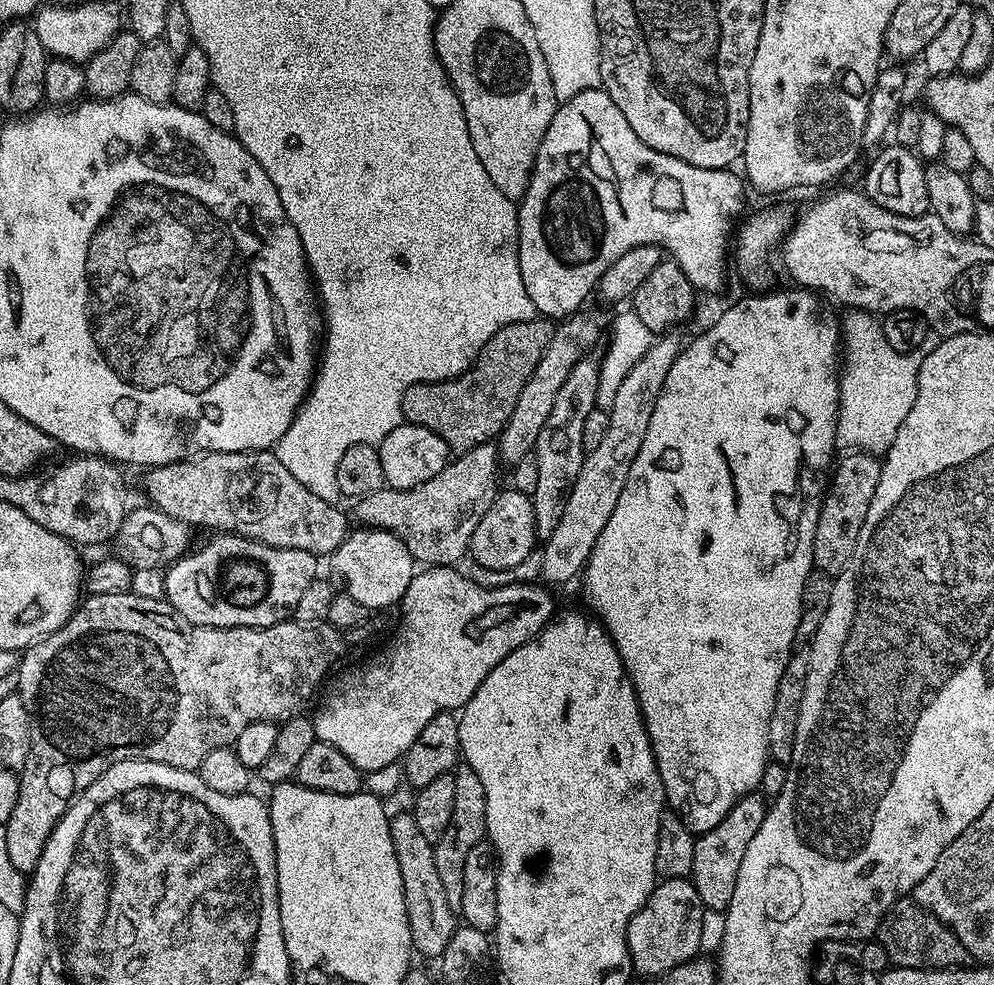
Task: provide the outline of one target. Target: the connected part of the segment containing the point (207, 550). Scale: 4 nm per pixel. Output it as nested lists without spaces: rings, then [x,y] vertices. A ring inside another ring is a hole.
[[[212,534],[201,548],[193,547],[179,560],[167,565],[164,572],[164,595],[169,604],[182,618],[202,626],[215,628],[269,628],[279,620],[289,619],[292,609],[298,606],[298,598],[310,582],[317,579],[317,557],[306,550],[275,548],[259,544],[246,536]]]

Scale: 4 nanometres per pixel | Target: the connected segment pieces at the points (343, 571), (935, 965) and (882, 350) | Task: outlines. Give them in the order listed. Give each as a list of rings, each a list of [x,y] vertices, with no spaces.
[[[363,526],[349,531],[344,537],[342,546],[334,550],[330,557],[332,563],[331,575],[338,581],[339,587],[354,602],[362,602],[369,610],[376,608],[395,609],[404,599],[413,576],[418,571],[417,561],[412,559],[410,550],[394,534],[381,528],[366,528]]]
[[[913,899],[898,901],[884,916],[876,935],[877,941],[887,952],[893,967],[906,969],[946,969],[967,967],[971,956],[959,942],[952,928],[930,915]]]
[[[848,310],[840,320],[842,337],[842,367],[840,374],[840,417],[836,423],[836,443],[844,450],[855,450],[869,454],[883,454],[894,442],[898,434],[898,426],[906,422],[906,414],[910,414],[910,406],[914,406],[914,398],[918,394],[918,370],[916,364],[922,366],[921,360],[901,352],[886,342],[886,334],[881,321],[871,312]]]

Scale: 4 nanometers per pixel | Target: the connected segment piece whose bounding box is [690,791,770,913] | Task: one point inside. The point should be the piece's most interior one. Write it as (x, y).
(718, 853)

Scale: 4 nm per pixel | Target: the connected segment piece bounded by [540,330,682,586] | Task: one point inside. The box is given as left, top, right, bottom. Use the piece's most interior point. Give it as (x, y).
(604, 471)

